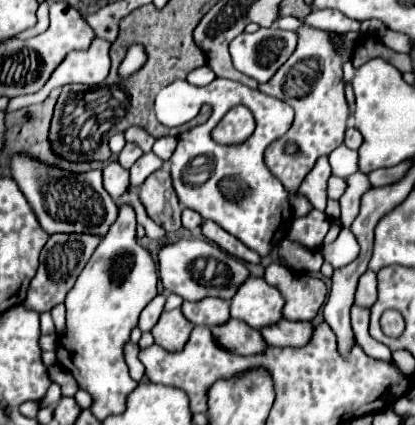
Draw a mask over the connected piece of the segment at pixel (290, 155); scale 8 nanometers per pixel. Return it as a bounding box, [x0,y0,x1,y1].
[265,17,349,217]

